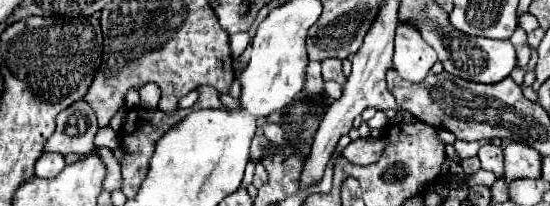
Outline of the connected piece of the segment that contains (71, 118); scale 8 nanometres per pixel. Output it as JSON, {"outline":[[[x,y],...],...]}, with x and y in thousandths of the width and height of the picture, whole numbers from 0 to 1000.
{"outline":[[[155,485],[129,505],[104,563],[104,621],[82,699],[82,738],[104,748],[162,748],[176,650],[176,573]]]}

